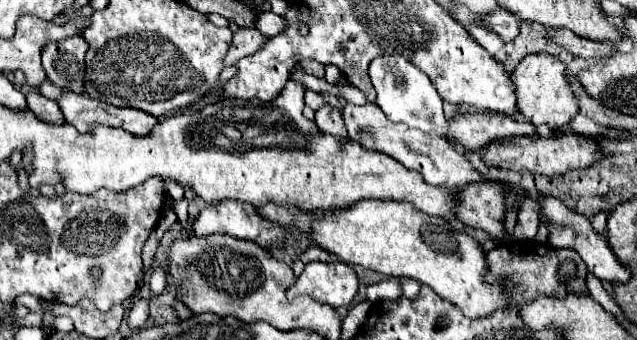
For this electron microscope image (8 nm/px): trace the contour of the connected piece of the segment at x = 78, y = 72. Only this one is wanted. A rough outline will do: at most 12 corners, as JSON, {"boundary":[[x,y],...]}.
{"boundary":[[81,35],[43,49],[47,79],[59,89],[85,93]]}

